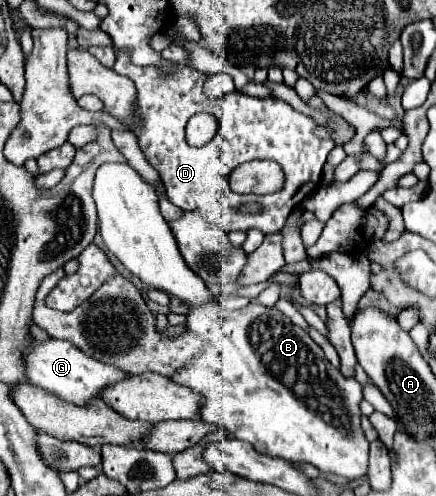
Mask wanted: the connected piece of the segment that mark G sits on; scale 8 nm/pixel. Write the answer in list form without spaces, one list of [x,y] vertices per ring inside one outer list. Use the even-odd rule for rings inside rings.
[[[46,340],[42,344],[32,342],[30,350],[24,354],[26,358],[26,374],[34,386],[40,386],[52,394],[58,394],[62,400],[78,404],[78,406],[88,406],[94,398],[102,396],[104,388],[126,380],[126,372],[118,370],[116,366],[96,362],[94,358],[82,354],[72,342],[66,340]]]

